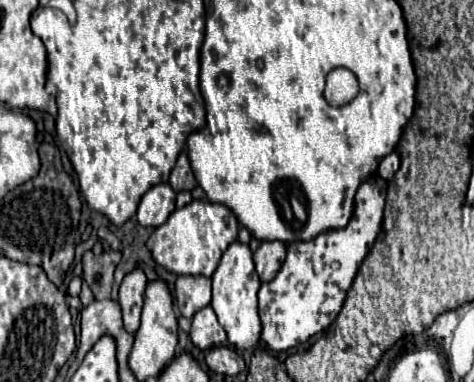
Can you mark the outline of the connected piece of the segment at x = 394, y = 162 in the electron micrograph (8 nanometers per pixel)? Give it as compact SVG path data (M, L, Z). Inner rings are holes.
M393 151L391 155L387 155L383 161L381 161L381 165L379 165L379 169L377 169L377 173L383 177L383 179L391 179L395 173L397 173L397 169L400 167L400 155L397 151Z

